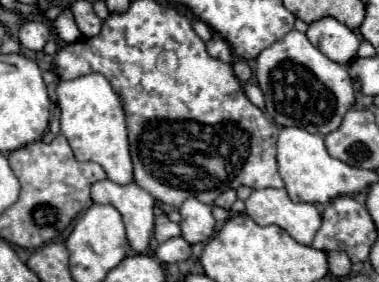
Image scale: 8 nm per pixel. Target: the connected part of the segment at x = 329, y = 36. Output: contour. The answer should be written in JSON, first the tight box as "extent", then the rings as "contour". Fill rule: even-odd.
{"extent":[306,17,358,65],"contour":[[[322,17],[308,25],[306,37],[316,45],[328,59],[346,65],[356,57],[358,51],[358,37],[348,29],[344,23],[336,21],[334,17]]]}

